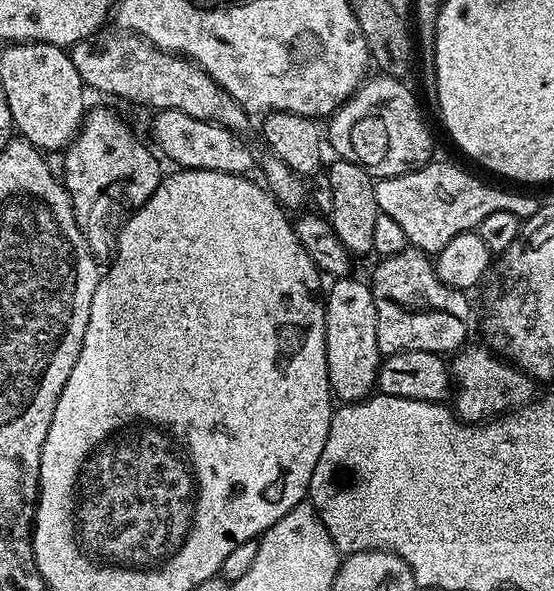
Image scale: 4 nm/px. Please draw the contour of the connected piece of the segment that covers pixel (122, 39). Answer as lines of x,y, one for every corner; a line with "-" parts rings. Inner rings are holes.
132,33
117,34
109,39
102,48
93,45
92,41
81,41
72,45
70,56
79,71
81,81
88,89
105,94
113,94
119,98
145,104
153,110
177,108
183,114
191,114
191,118
212,120
214,124
222,124
238,134
245,134
249,128
250,113
223,90
206,74
198,64
186,60
180,54
163,52
148,40

